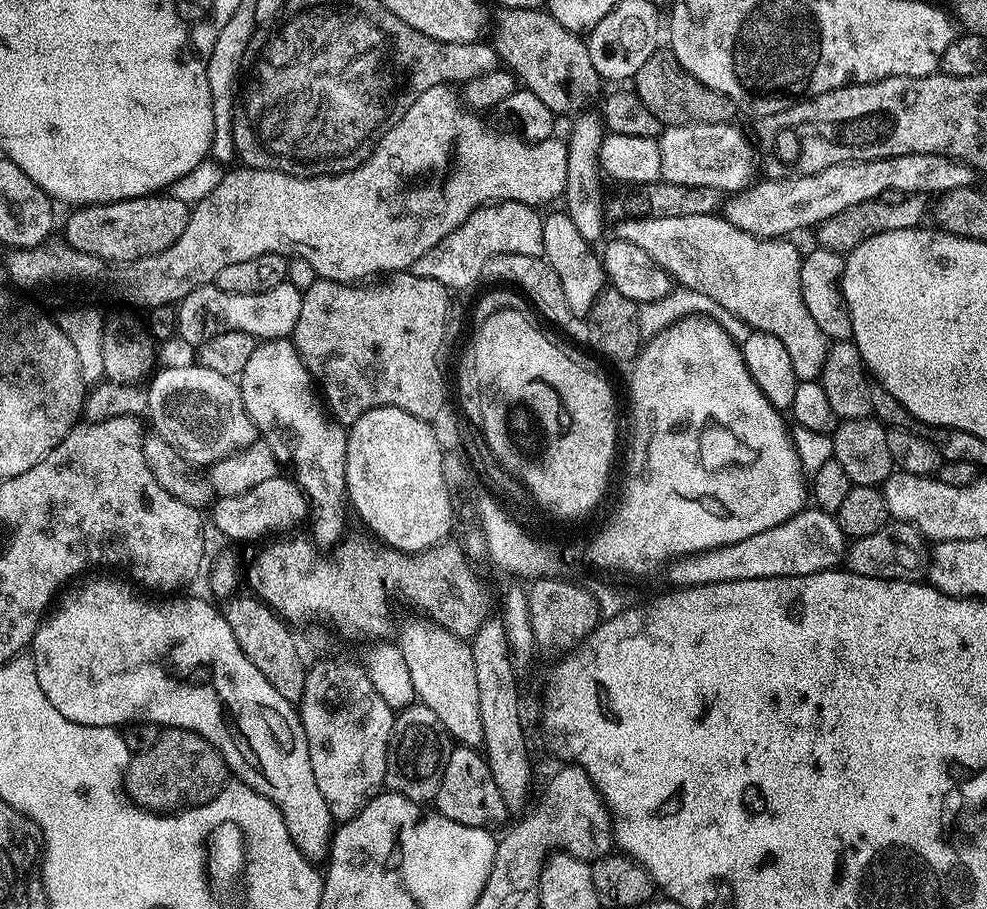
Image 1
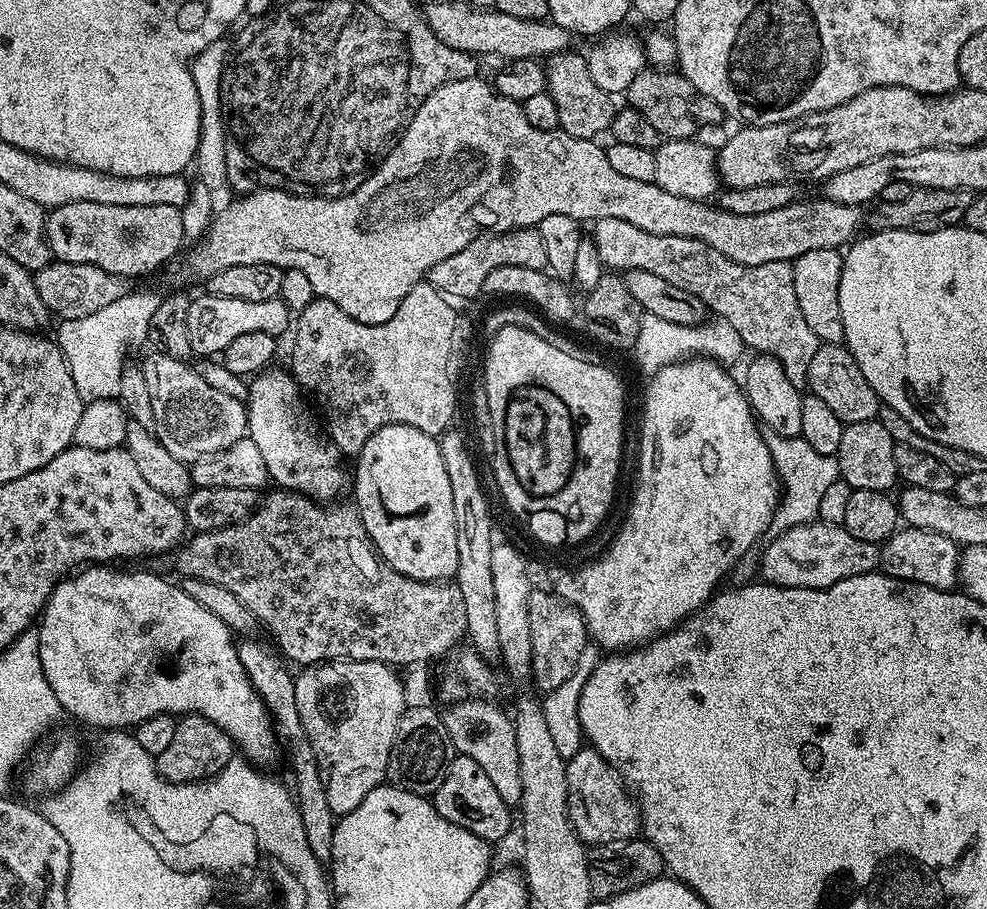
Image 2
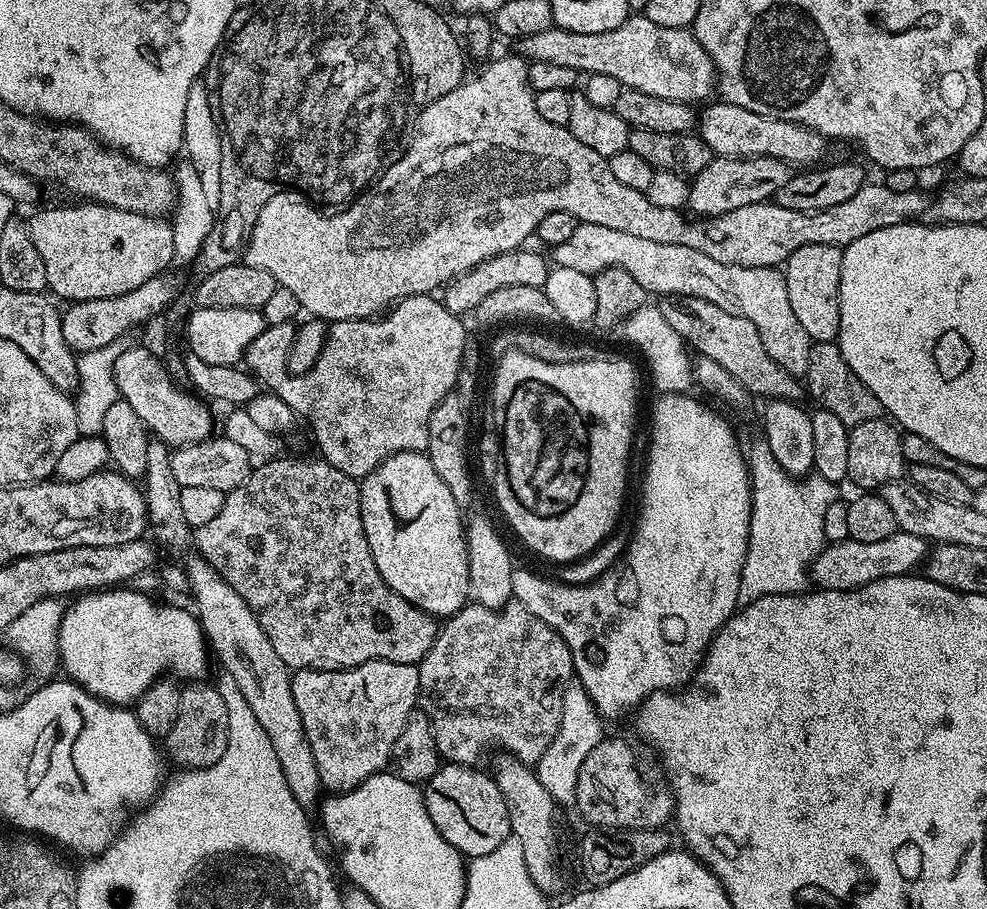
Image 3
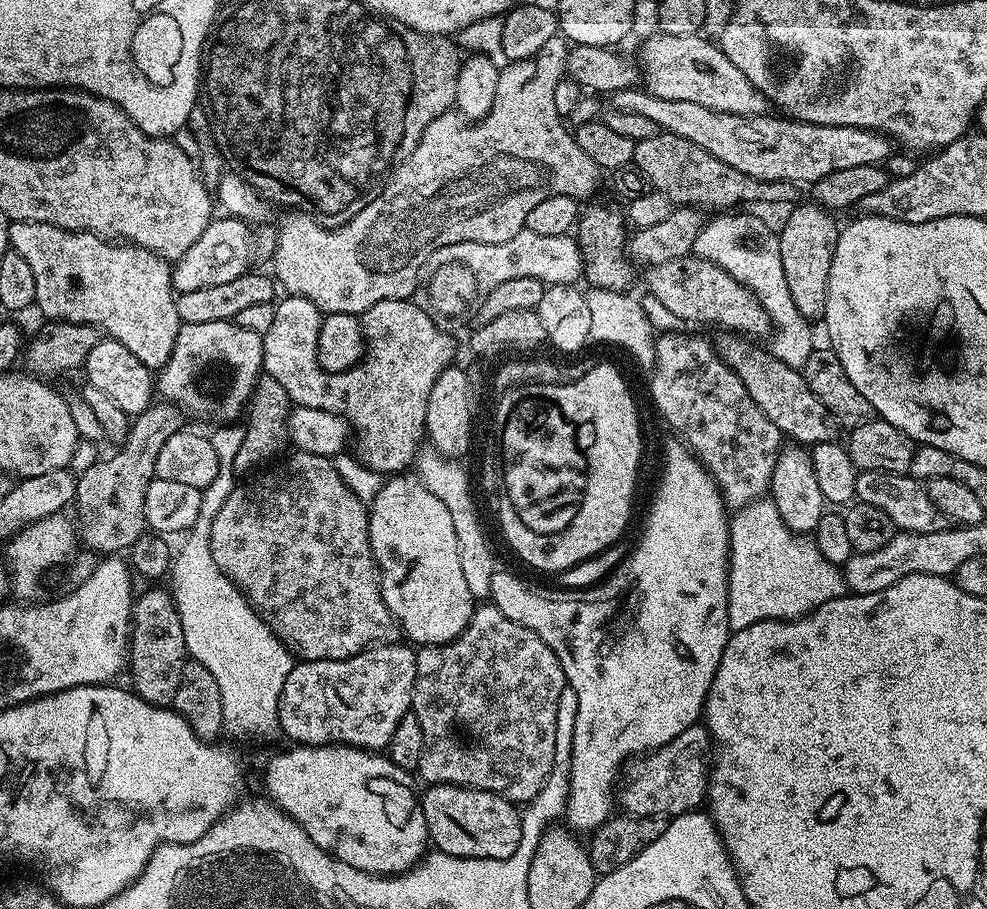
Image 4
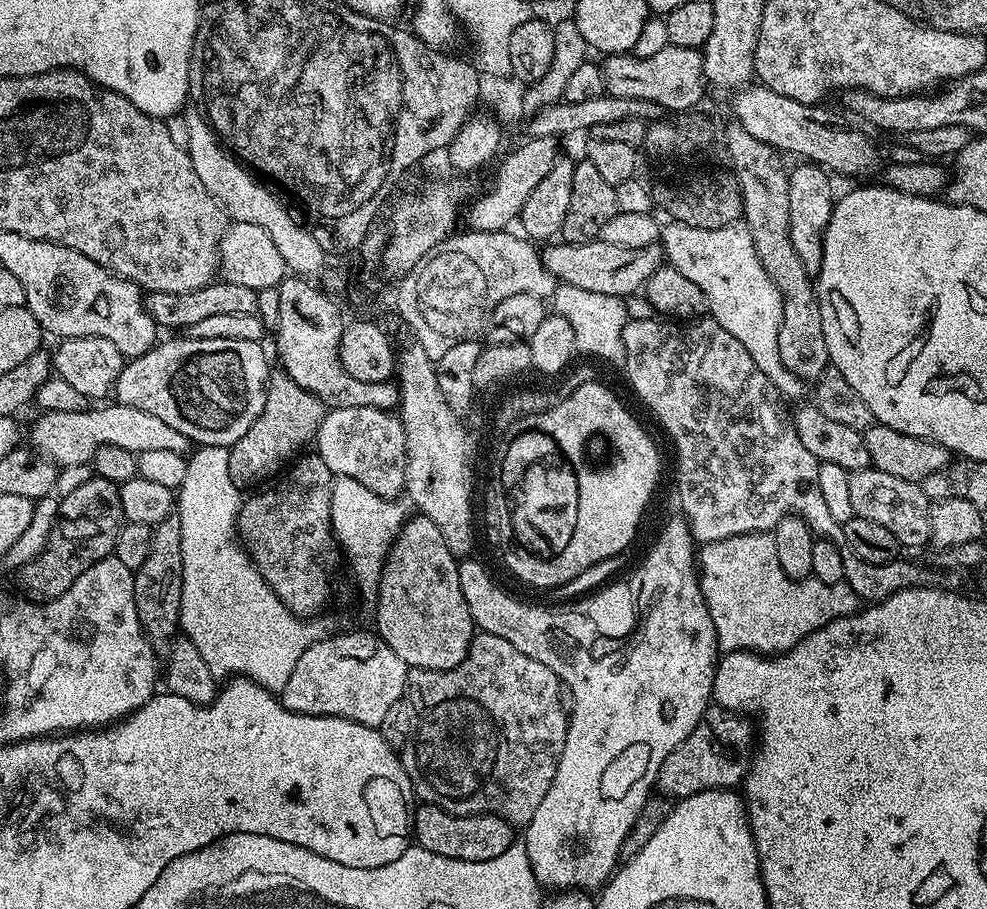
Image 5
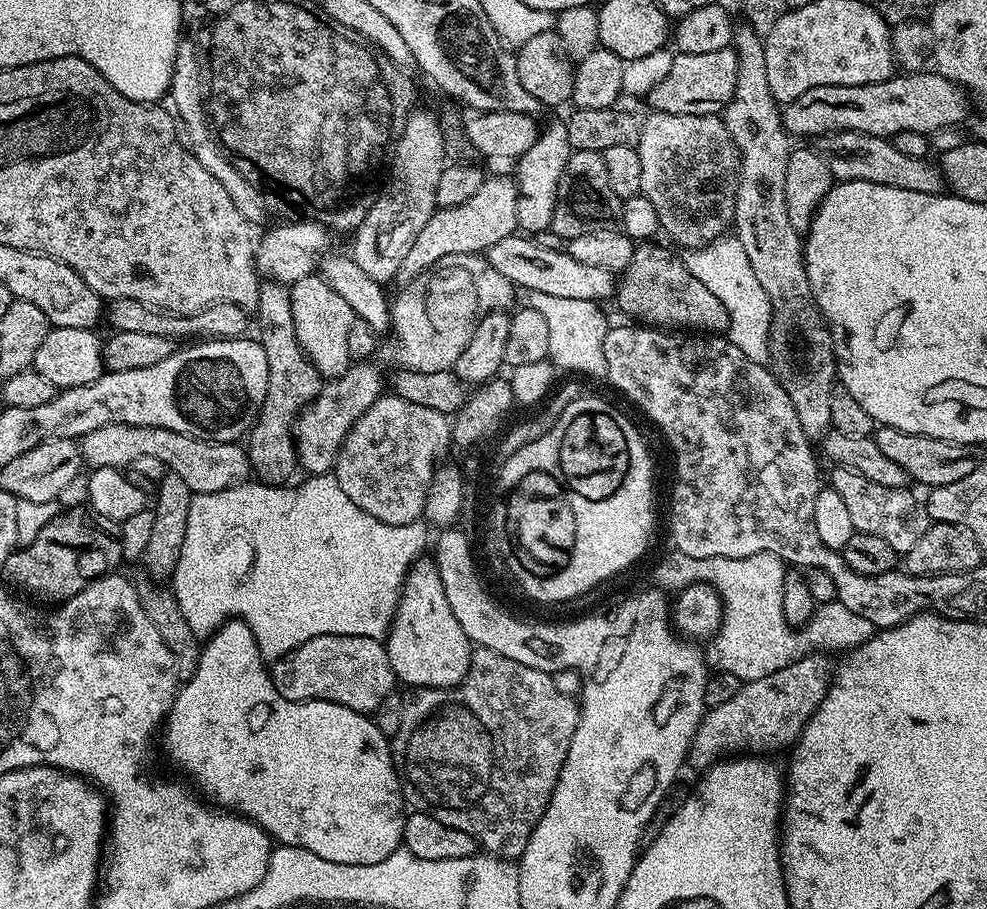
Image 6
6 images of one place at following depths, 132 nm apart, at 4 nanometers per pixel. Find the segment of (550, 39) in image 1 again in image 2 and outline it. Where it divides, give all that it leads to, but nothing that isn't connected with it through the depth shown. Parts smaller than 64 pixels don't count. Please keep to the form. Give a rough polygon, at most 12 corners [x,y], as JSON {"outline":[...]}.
{"outline":[[587,55],[547,57],[547,92],[559,131],[596,140],[613,97],[590,82]]}

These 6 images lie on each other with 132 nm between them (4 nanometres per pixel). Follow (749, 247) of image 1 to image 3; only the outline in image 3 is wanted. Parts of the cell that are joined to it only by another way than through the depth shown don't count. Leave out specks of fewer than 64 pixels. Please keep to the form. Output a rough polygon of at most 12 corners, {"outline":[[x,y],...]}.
{"outline":[[577,223],[551,259],[621,268],[645,293],[697,296],[750,318],[797,378],[814,342],[779,267],[714,262],[690,246]]}

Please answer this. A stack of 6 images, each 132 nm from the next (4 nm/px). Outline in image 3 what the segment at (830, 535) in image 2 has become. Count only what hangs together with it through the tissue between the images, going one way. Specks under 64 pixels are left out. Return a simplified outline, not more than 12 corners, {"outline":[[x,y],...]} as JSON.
{"outline":[[838,540],[812,562],[820,590],[854,590],[915,573],[929,541]]}

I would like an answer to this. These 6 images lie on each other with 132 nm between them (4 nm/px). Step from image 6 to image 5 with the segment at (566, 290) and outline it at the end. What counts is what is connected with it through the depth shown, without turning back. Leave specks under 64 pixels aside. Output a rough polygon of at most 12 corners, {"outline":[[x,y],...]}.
{"outline":[[597,238],[552,242],[540,260],[559,283],[628,298],[666,260]]}

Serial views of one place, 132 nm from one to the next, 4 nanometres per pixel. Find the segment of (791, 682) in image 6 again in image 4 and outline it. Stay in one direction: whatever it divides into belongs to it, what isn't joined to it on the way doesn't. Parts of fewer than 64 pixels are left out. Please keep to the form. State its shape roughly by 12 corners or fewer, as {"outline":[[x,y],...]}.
{"outline":[[693,726],[627,769],[630,816],[705,803],[708,730]]}

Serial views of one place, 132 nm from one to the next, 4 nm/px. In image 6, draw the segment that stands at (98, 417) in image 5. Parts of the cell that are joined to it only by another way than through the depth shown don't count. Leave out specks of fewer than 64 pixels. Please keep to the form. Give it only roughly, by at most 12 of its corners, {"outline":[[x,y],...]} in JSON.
{"outline":[[111,424],[79,441],[83,463],[124,470],[154,454],[193,494],[250,476],[239,443]]}

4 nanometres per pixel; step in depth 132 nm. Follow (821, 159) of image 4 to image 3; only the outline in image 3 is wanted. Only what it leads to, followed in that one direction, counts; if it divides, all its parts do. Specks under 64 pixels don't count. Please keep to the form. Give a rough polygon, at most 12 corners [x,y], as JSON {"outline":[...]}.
{"outline":[[709,103],[698,135],[716,156],[812,166],[821,132]]}

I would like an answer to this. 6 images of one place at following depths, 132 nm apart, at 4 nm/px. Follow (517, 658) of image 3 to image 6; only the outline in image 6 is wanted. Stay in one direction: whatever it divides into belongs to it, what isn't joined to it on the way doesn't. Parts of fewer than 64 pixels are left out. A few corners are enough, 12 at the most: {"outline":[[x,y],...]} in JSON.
{"outline":[[473,651],[390,740],[407,807],[515,861],[579,703]]}

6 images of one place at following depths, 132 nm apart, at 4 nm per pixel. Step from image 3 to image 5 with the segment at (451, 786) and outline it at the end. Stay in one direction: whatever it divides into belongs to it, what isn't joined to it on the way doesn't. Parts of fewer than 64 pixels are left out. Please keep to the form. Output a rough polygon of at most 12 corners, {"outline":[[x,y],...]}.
{"outline":[[414,812],[419,847],[455,860],[489,860],[514,843],[501,816]]}

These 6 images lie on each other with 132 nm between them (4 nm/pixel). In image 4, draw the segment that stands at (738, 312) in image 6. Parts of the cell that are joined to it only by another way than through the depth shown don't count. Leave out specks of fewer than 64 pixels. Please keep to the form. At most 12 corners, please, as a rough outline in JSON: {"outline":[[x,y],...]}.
{"outline":[[747,211],[713,215],[695,255],[759,298],[770,351],[803,369],[814,341],[780,241]]}

